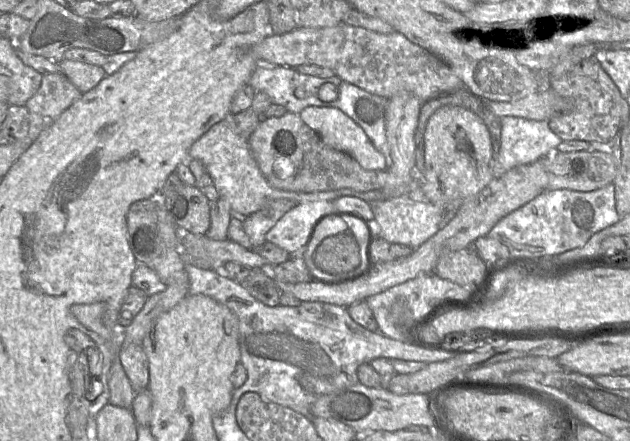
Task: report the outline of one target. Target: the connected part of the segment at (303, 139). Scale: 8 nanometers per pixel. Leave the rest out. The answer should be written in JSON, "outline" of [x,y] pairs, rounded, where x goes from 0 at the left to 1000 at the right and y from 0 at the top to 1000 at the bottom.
{"outline":[[[456,252],[446,265],[416,268],[395,308],[394,324],[421,406],[444,431],[500,435],[554,426],[576,435],[635,415],[635,404],[614,383],[579,385],[551,347],[516,327],[471,256]]]}

